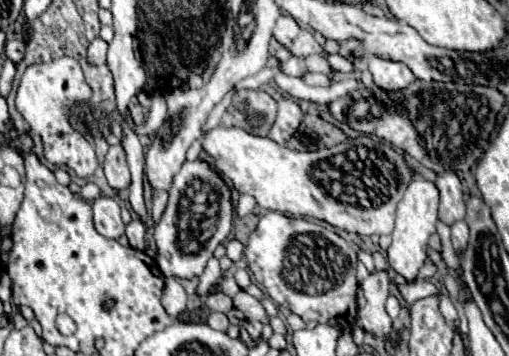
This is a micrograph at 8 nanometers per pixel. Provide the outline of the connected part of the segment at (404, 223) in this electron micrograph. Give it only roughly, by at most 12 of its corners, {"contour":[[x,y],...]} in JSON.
{"contour":[[416,173],[398,203],[390,267],[408,283],[436,231],[438,189]]}

